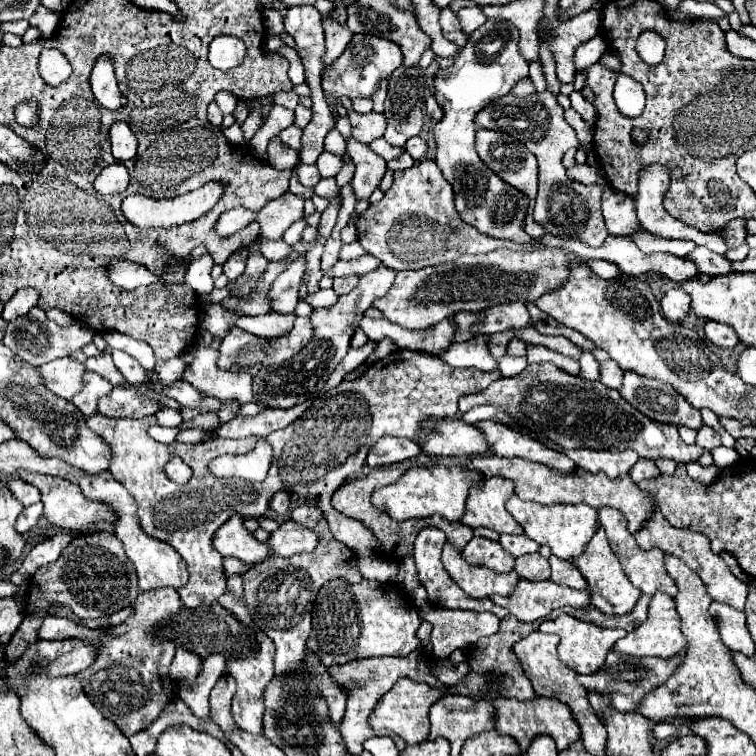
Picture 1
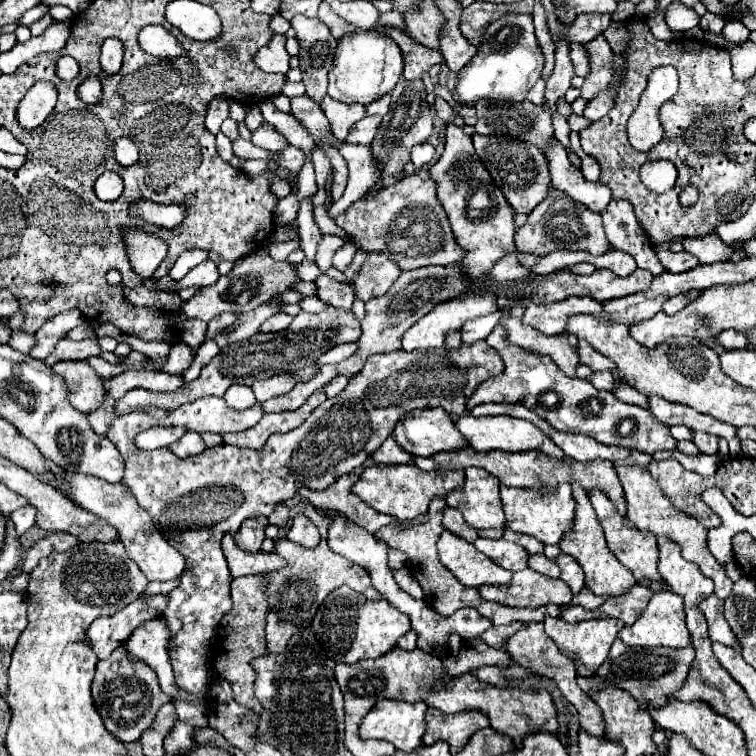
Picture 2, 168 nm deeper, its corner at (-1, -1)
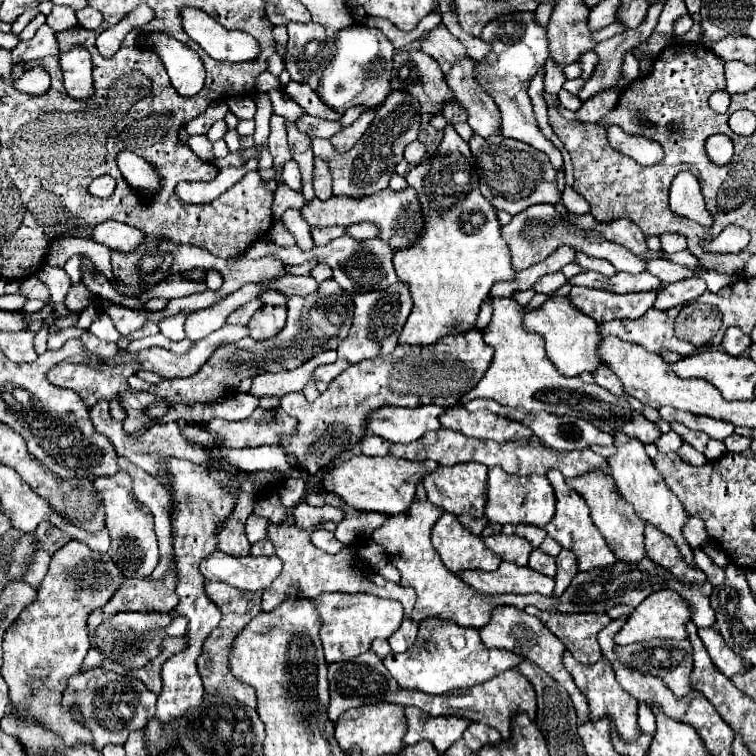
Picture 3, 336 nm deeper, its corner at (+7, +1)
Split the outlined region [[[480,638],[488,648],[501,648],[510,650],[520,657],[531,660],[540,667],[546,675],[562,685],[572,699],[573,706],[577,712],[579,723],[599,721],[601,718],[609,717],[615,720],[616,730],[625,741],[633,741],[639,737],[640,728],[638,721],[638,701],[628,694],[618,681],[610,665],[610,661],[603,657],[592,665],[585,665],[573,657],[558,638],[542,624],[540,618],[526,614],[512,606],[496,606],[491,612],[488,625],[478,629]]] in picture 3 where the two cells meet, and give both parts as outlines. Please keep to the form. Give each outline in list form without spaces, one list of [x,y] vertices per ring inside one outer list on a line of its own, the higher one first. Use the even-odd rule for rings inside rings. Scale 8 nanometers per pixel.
[[[508,605],[496,606],[495,610],[491,612],[488,625],[484,625],[482,628],[478,629],[478,633],[484,645],[488,648],[510,650],[514,652],[514,654],[518,654],[520,657],[534,662],[536,666],[546,672],[546,675],[551,676],[553,680],[556,680],[558,684],[566,689],[576,709],[579,723],[590,721],[586,697],[578,690],[578,687],[574,684],[572,675],[566,670],[562,662],[562,657],[567,648],[565,648],[565,646],[558,641],[558,638],[542,624],[540,618],[526,614],[526,612],[522,610],[517,610],[516,607]]]
[[[567,649],[562,657],[562,662],[566,670],[572,675],[578,690],[586,697],[591,722],[609,717],[615,720],[617,733],[625,742],[633,741],[636,737],[639,737],[641,730],[637,713],[638,701],[618,684],[612,665],[607,658],[603,657],[592,665],[585,665],[576,661],[573,653],[570,653]]]

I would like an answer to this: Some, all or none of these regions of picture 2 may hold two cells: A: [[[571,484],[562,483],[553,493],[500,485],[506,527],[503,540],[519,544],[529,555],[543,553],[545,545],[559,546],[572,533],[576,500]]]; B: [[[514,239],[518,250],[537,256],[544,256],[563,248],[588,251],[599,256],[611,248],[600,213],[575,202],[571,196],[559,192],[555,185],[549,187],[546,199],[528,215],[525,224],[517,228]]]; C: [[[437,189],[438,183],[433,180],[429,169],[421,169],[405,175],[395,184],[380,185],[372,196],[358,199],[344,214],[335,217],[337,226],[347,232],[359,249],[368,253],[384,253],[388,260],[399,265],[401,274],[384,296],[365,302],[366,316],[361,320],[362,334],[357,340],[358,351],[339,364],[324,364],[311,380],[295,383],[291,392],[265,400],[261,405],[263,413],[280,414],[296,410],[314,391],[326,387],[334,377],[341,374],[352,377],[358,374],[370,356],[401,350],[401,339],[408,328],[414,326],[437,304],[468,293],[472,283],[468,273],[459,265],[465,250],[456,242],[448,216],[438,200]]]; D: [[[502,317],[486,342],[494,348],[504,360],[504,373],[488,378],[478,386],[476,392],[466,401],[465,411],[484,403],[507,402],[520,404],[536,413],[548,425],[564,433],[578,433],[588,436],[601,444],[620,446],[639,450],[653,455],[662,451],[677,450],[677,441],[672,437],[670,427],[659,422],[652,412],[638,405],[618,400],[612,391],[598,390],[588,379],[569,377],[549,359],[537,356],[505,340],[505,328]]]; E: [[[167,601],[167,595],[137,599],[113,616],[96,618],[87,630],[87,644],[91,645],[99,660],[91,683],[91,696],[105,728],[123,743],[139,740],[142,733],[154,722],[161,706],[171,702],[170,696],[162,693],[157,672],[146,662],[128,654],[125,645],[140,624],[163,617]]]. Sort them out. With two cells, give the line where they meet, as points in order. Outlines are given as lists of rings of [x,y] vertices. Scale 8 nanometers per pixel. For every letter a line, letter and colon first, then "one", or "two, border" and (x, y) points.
A: two, border (507, 527), (514, 531), (531, 535), (544, 545)
B: one
C: two, border (458, 263), (423, 265), (418, 268), (401, 271)
D: one
E: two, border (124, 643), (108, 657), (99, 661)

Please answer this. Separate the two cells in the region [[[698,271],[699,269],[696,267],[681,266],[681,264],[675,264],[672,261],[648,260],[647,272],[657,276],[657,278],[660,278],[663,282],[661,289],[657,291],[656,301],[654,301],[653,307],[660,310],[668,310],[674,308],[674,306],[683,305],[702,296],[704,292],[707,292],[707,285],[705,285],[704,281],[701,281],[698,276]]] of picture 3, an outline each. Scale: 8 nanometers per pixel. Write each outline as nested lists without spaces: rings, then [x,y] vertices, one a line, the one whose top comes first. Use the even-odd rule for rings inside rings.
[[[655,260],[647,261],[647,272],[657,278],[660,278],[663,283],[670,284],[697,277],[699,269],[696,267],[681,266],[672,261]]]
[[[699,276],[670,284],[663,283],[661,289],[657,291],[653,307],[660,310],[672,309],[674,306],[696,300],[704,292],[707,292],[707,285]]]

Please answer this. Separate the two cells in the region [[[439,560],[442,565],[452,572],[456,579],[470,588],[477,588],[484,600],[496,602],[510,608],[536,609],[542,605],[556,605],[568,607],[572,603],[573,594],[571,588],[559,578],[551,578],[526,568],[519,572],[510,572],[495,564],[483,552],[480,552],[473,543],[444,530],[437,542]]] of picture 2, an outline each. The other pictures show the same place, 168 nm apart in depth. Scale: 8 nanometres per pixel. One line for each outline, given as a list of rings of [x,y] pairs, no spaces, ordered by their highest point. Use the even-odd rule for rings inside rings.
[[[444,530],[437,542],[439,560],[456,579],[470,588],[504,586],[513,578],[513,572],[505,570],[480,552],[473,543]]]
[[[526,568],[513,573],[513,578],[504,586],[481,586],[484,600],[510,608],[536,609],[542,605],[568,607],[572,603],[571,588],[559,578],[551,578]]]

